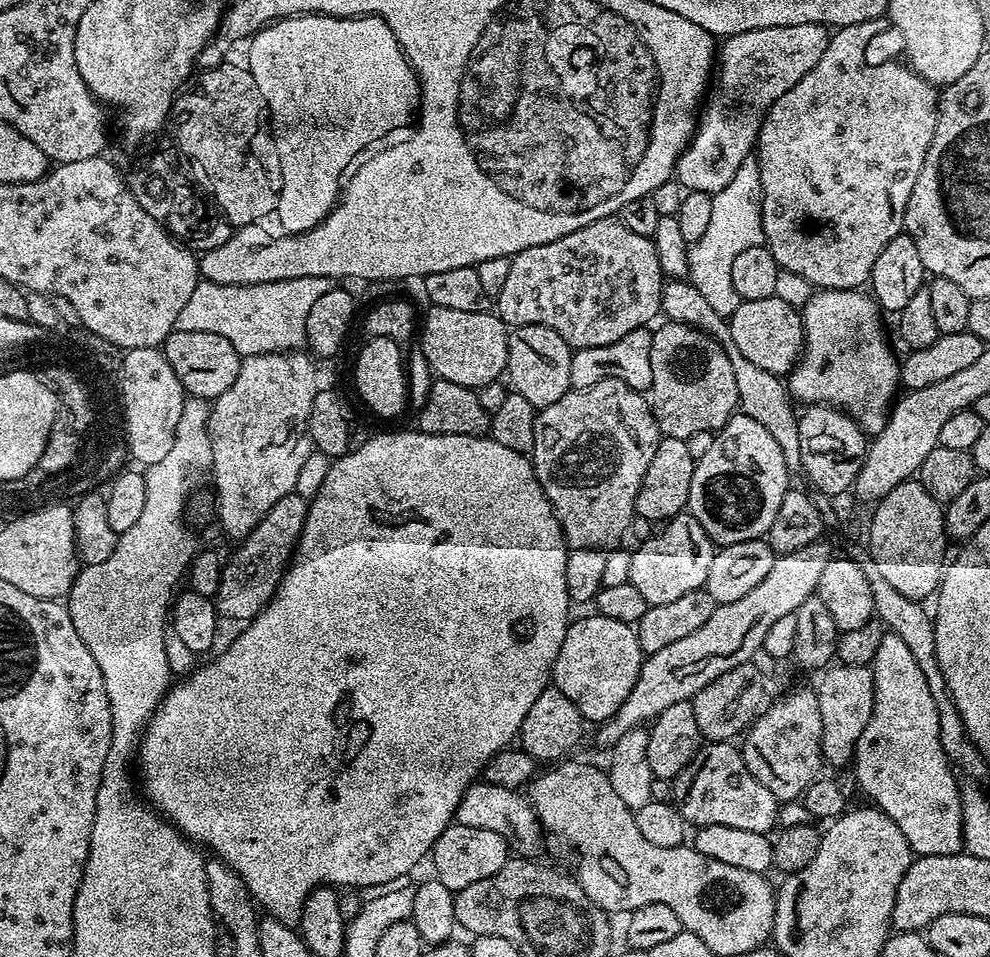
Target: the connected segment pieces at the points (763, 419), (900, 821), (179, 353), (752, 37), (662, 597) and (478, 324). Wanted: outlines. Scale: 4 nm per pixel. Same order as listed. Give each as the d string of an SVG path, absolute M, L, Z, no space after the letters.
M674 278L667 281L663 288L663 294L660 298L661 311L663 315L673 323L690 325L714 337L714 339L723 346L724 352L730 360L730 366L733 367L734 382L737 383L739 396L739 409L743 415L754 418L756 422L761 422L762 426L774 437L786 460L787 468L790 472L796 472L801 469L801 447L798 441L798 428L796 421L798 414L794 410L793 399L787 389L785 381L781 377L770 374L760 366L747 361L738 348L734 346L734 338L728 326L728 320L715 313L711 305L707 304L706 298L698 293L696 287L691 281Z
M886 634L878 646L878 654L874 654L871 665L872 677L874 678L874 706L872 707L872 717L862 734L862 738L856 743L856 780L860 783L860 788L869 796L871 803L889 816L902 830L906 842L912 848L916 856L933 856L934 854L954 854L964 848L964 819L962 818L962 795L961 785L956 785L956 780L952 777L953 769L948 763L948 757L944 755L944 748L940 744L940 727L938 726L938 710L934 706L934 694L930 694L930 686L926 686L926 678L922 675L922 669L918 666L918 661L914 659L914 654L910 654L906 642L894 634Z
M182 330L173 332L165 338L162 351L166 362L174 366L174 374L178 374L178 382L182 382L185 393L197 400L215 402L219 396L226 394L230 386L234 386L234 378L238 378L241 355L230 346L222 334L201 334L198 330Z
M803 24L802 26L770 26L758 30L746 30L737 36L729 36L718 48L718 76L720 81L715 81L714 91L707 101L706 107L699 113L696 130L684 153L676 159L675 179L679 180L681 188L688 192L706 192L715 194L727 186L730 178L742 166L744 160L753 155L756 146L756 137L760 134L760 125L764 117L790 86L802 82L814 66L818 66L822 54L826 54L826 46L830 39L830 32L822 24Z
M691 514L673 516L662 534L645 541L640 549L632 552L628 583L641 592L649 606L675 602L682 594L690 594L690 590L704 586L706 574L710 574L714 541Z
M435 306L427 310L428 328L419 329L418 350L428 357L428 367L439 379L479 390L505 375L510 328L495 311L463 312Z

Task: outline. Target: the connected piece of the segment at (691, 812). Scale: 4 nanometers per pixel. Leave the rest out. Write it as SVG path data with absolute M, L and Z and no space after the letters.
M708 742L701 747L691 769L692 781L684 792L684 804L679 805L679 810L685 821L696 828L717 824L754 830L754 834L771 833L778 824L780 804L758 778L749 774L745 757L736 746L732 742Z

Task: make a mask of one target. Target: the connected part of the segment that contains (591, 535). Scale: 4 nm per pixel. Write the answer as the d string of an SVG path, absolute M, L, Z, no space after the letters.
M603 380L589 388L569 390L565 396L558 398L558 402L554 402L554 406L546 406L537 411L536 421L534 422L534 442L530 453L532 469L550 502L550 506L554 510L554 514L560 520L560 525L564 531L564 541L567 542L569 549L594 548L608 550L621 543L619 540L627 534L628 527L631 526L632 520L634 521L636 516L638 490L642 486L646 466L650 466L650 458L654 458L654 450L660 445L661 439L660 427L656 425L649 397L643 392L636 392L630 386L626 386L626 382L621 380Z

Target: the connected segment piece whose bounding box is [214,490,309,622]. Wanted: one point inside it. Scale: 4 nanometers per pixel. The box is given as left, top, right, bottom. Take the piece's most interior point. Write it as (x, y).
(249, 578)

